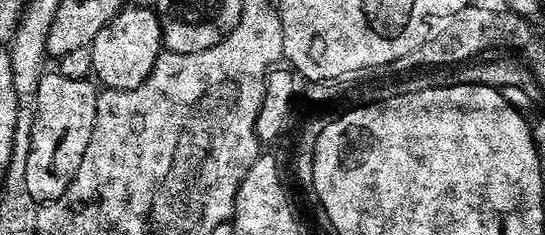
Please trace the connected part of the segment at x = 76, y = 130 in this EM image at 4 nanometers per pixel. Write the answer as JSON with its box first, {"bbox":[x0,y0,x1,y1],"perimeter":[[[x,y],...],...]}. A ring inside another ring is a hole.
{"bbox":[25,72,99,204],"perimeter":[[[60,72],[49,73],[42,73],[37,81],[37,111],[31,128],[25,173],[27,192],[31,192],[38,204],[53,202],[63,196],[63,192],[67,192],[67,184],[75,180],[83,152],[87,152],[87,140],[91,140],[99,93],[98,87],[89,78],[68,78]]]}

